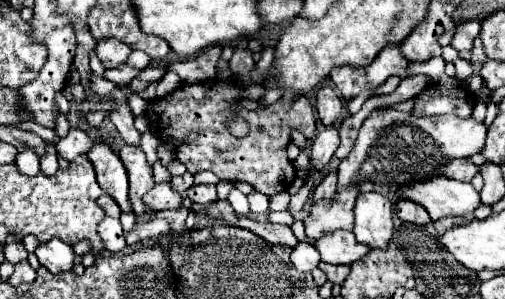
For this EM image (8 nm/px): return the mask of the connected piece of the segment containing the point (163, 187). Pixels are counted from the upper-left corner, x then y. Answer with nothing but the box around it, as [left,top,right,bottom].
[144,182,182,212]

